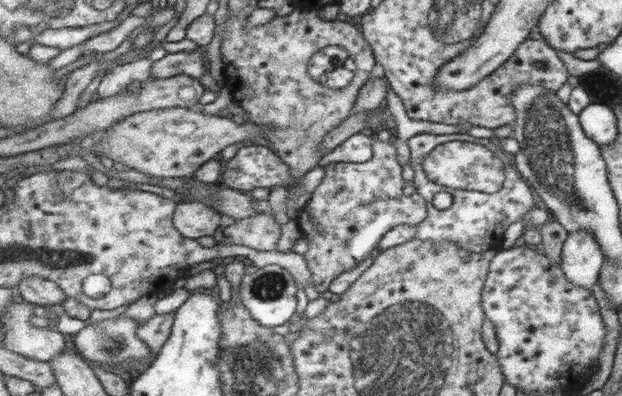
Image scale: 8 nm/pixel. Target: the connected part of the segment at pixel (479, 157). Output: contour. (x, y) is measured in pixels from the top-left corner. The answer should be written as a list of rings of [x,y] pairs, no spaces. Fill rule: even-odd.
[[[449,141],[434,147],[421,165],[426,179],[434,184],[460,190],[477,190],[490,194],[499,190],[504,180],[502,161],[486,147],[475,143]]]

